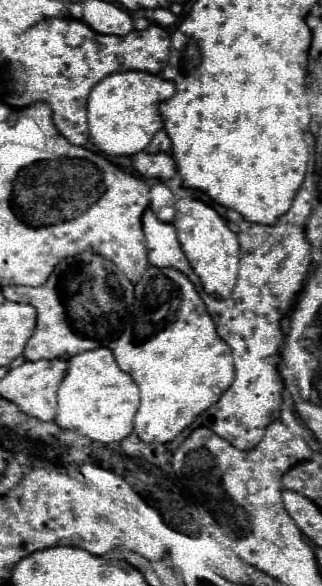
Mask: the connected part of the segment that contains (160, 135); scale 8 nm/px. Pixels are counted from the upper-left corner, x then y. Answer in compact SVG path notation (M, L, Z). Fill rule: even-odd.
M158 130L156 132L156 136L152 138L152 142L148 144L148 148L146 148L150 154L158 154L158 152L168 152L170 150L170 140L168 140L168 136L166 136L166 132L164 130Z

